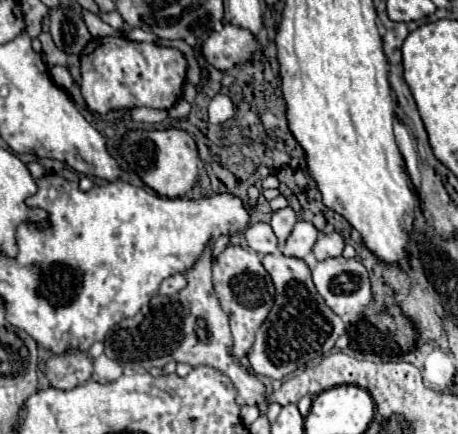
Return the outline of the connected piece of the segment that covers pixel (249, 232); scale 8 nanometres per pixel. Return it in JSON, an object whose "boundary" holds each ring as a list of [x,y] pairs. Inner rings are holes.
{"boundary":[[[252,223],[246,227],[244,231],[246,243],[252,251],[260,253],[260,255],[268,255],[268,253],[278,253],[278,243],[276,243],[276,235],[272,231],[272,227],[268,223]]]}

